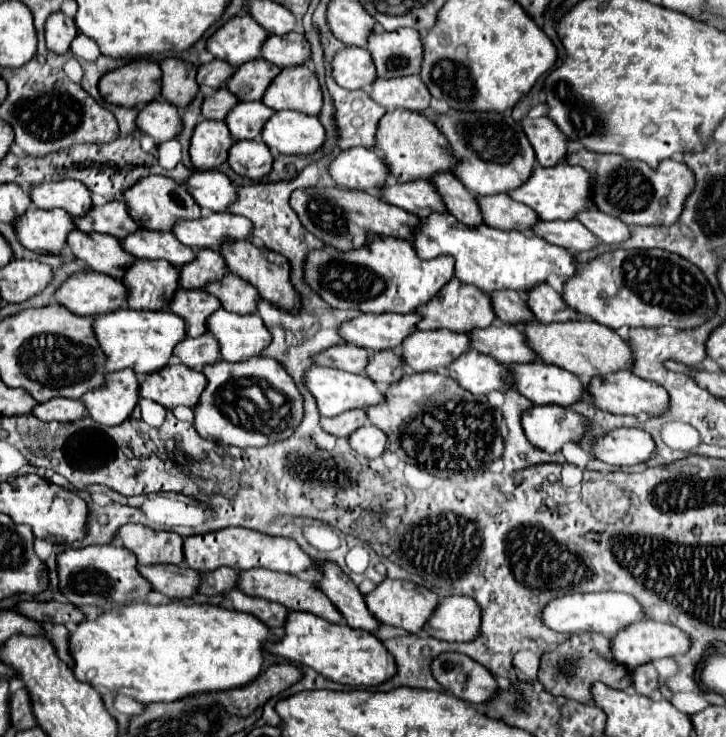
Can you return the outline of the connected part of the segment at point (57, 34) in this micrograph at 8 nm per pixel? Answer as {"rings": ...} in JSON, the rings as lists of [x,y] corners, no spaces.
{"rings":[[[55,12],[49,16],[49,22],[45,22],[45,40],[47,48],[57,54],[67,54],[71,48],[71,42],[79,34],[73,18],[65,16],[63,12]]]}

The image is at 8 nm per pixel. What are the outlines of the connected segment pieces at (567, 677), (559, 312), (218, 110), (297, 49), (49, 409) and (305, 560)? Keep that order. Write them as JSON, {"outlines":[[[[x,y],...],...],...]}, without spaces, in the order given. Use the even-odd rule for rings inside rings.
{"outlines":[[[[585,632],[585,634],[571,636],[563,644],[559,644],[555,652],[541,656],[539,682],[553,696],[565,696],[587,704],[591,700],[591,684],[597,680],[617,690],[625,690],[631,686],[629,670],[623,664],[617,664],[613,656],[609,656],[609,640],[601,634]]],[[[543,284],[543,288],[533,288],[533,292],[527,292],[527,304],[535,314],[535,320],[541,324],[577,320],[577,310],[563,306],[563,296],[557,294],[549,284]]],[[[219,88],[211,98],[207,98],[203,102],[203,118],[207,120],[225,120],[227,114],[237,106],[239,98],[231,92],[227,92],[227,88]]],[[[291,32],[289,36],[271,36],[271,40],[265,42],[263,58],[279,68],[303,66],[311,60],[311,46],[305,34]]],[[[49,400],[45,404],[37,404],[33,414],[45,422],[75,422],[87,414],[87,408],[81,400]]],[[[229,526],[207,534],[187,536],[183,540],[183,554],[185,564],[197,572],[209,572],[209,568],[229,566],[233,570],[251,570],[251,568],[267,568],[275,572],[297,574],[303,570],[313,568],[313,560],[301,550],[301,546],[293,538],[283,536],[269,536],[257,530]]]]}

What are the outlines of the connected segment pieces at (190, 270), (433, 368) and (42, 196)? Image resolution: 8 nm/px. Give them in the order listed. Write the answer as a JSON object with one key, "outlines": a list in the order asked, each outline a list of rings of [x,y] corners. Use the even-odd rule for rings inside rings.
{"outlines":[[[[199,250],[193,264],[185,264],[181,270],[181,286],[185,290],[201,290],[211,282],[221,280],[229,268],[225,258],[217,250]]],[[[413,332],[403,344],[403,360],[411,372],[445,372],[463,352],[473,350],[467,334]]],[[[61,180],[57,184],[39,184],[31,190],[31,200],[37,208],[63,208],[73,218],[87,216],[93,208],[91,192],[79,180]]]]}

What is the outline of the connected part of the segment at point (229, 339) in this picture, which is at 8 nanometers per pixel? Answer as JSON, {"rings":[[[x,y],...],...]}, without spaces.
{"rings":[[[223,308],[209,318],[209,332],[217,336],[221,344],[221,356],[229,362],[243,362],[261,352],[271,344],[271,332],[265,328],[259,314],[233,314]]]}

